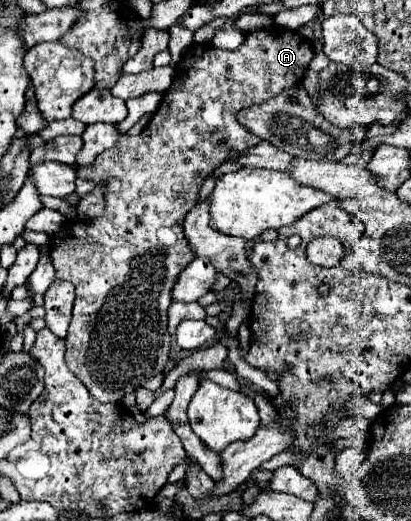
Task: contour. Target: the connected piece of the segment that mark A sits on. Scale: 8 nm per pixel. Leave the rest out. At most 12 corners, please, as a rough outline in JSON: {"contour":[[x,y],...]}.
{"contour":[[279,25],[191,45],[151,123],[81,179],[51,239],[77,289],[67,367],[119,403],[165,371],[183,219],[297,87]]}

